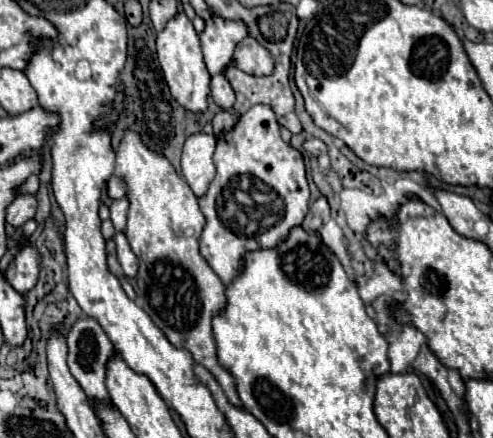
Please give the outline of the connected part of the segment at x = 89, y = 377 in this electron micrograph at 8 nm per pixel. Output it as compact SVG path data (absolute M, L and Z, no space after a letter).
M91 317L77 319L67 335L67 347L69 347L69 357L67 357L69 371L75 377L75 381L79 383L79 387L83 387L87 401L91 403L91 399L103 399L103 403L111 403L111 397L105 385L105 377L107 377L107 359L115 355L115 349L107 333L103 331L103 327L99 327L99 323L95 323L95 319Z

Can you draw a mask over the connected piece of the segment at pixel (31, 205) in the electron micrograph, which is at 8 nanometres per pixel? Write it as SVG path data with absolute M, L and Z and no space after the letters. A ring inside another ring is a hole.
M19 195L7 207L7 223L13 227L21 227L25 221L33 219L37 211L37 197L35 195Z

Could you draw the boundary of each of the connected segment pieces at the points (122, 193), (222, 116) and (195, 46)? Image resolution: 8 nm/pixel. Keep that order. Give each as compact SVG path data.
M113 175L107 181L107 197L109 199L125 199L127 197L127 183L123 183L123 179L119 179L117 175Z
M219 111L219 113L213 117L215 135L223 135L223 133L231 131L233 125L235 125L235 115L231 115L231 113L227 113L227 111Z
M179 11L175 17L171 17L165 25L165 29L157 35L157 57L161 63L161 71L165 77L165 83L171 91L171 97L181 105L187 107L187 111L191 113L203 113L207 111L209 103L209 83L211 83L211 75L205 67L203 61L203 53L201 53L201 43L199 37L195 33L195 27L191 23L191 19Z

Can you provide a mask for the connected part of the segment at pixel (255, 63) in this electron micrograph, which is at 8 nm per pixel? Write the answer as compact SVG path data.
M243 39L239 47L235 47L233 63L255 77L271 75L271 71L275 71L275 59L271 59L271 53L257 39Z

